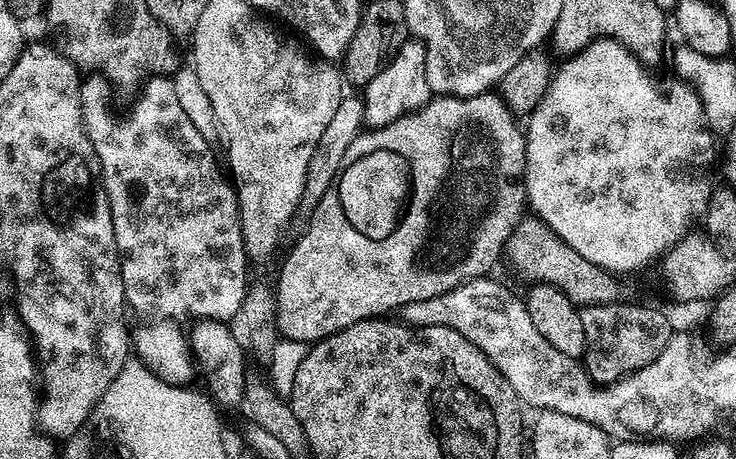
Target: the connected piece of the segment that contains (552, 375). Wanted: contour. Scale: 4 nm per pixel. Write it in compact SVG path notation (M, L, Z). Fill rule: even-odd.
M475 277L459 287L430 299L414 300L401 307L401 319L415 327L422 325L450 326L467 341L486 353L492 364L510 382L515 394L533 410L554 409L595 426L602 434L616 442L639 439L632 432L632 400L628 408L616 416L612 408L600 412L596 408L596 391L600 388L590 377L579 357L564 355L546 341L530 316L527 303L512 294L491 277Z

